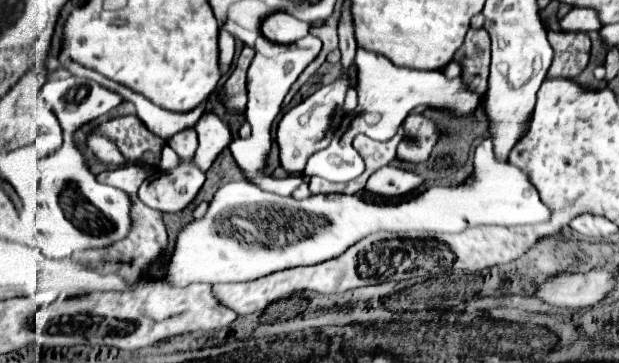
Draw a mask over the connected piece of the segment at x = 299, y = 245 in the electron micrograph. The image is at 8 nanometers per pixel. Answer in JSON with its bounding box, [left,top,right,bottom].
[166,138,548,286]

